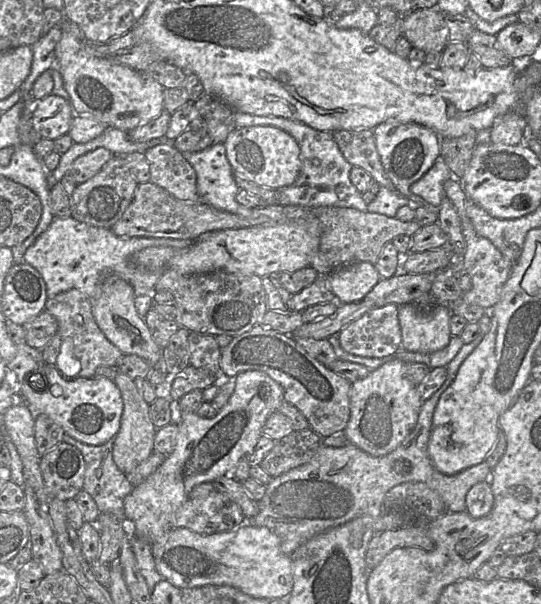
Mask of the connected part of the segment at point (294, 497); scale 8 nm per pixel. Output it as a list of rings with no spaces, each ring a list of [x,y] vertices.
[[[478,335],[471,343],[464,344],[459,336],[451,336],[445,348],[430,354],[429,367],[446,367],[447,378],[439,390],[423,402],[415,427],[394,451],[374,457],[351,443],[344,447],[322,446],[308,463],[272,478],[266,485],[265,495],[258,501],[258,514],[250,520],[246,519],[246,523],[269,528],[280,539],[282,552],[290,556],[306,541],[322,532],[362,516],[380,516],[385,510],[387,492],[402,483],[422,482],[440,496],[446,511],[466,511],[468,491],[475,484],[487,481],[491,468],[483,461],[455,475],[445,475],[434,467],[428,443],[434,410],[441,395],[483,337]]]

